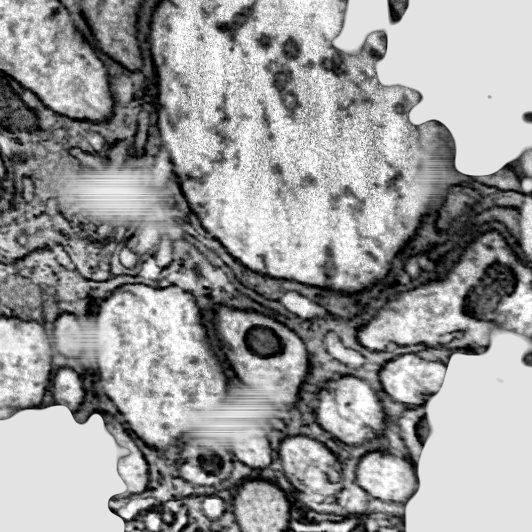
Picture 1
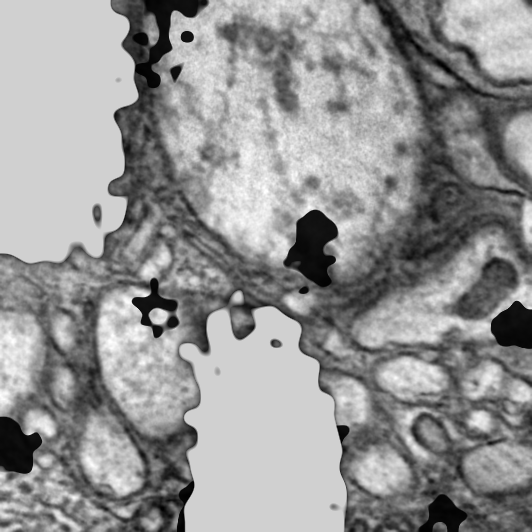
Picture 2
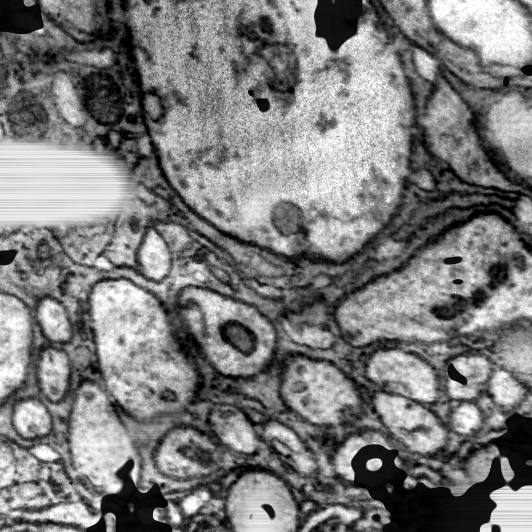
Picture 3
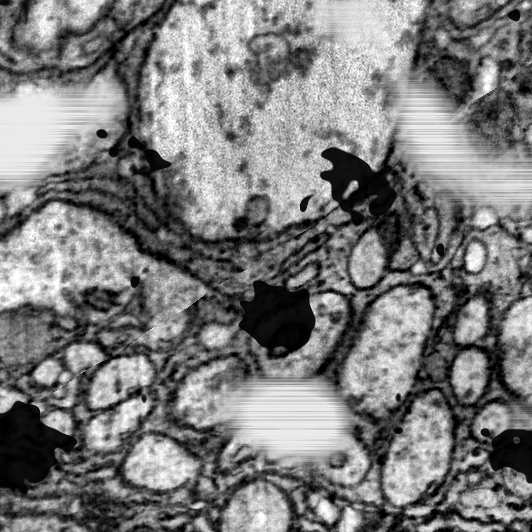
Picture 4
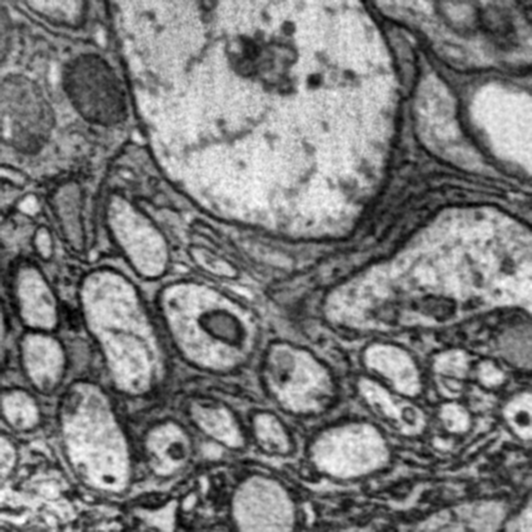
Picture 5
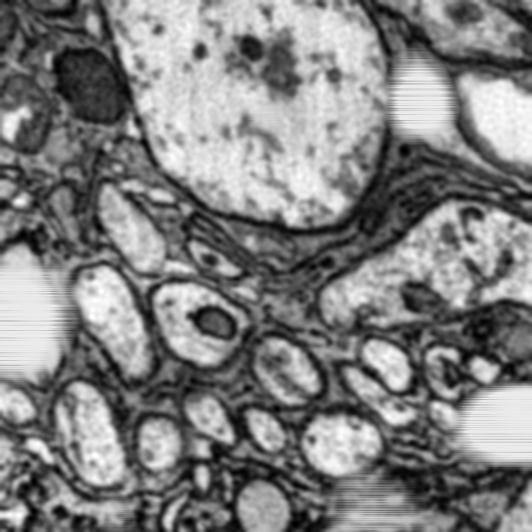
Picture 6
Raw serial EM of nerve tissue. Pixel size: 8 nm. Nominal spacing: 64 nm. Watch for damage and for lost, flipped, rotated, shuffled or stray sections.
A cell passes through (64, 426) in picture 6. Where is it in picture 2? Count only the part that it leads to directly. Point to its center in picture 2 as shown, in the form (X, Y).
(109, 458)

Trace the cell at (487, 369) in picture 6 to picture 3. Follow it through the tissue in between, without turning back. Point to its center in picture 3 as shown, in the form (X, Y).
(504, 388)

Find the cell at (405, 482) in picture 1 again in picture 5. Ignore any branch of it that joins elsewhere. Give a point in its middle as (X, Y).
(353, 451)

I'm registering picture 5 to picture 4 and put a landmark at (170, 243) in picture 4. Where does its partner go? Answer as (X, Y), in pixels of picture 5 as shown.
(375, 251)

